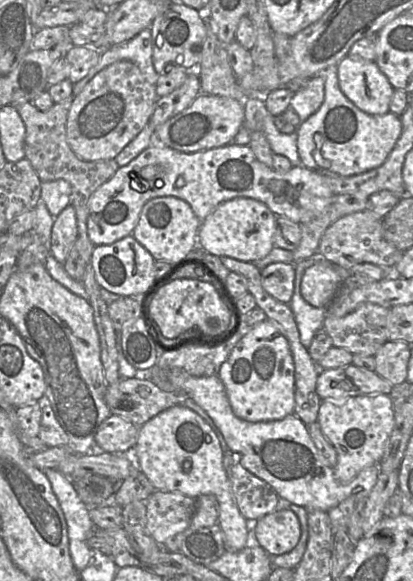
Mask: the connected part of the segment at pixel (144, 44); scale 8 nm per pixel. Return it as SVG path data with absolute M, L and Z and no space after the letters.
M151 27L142 30L134 38L123 44L110 46L101 51L99 62L79 82L73 84L72 96L77 97L84 87L103 69L118 61L131 61L138 66L153 85L157 84L159 74L153 65L153 46Z

